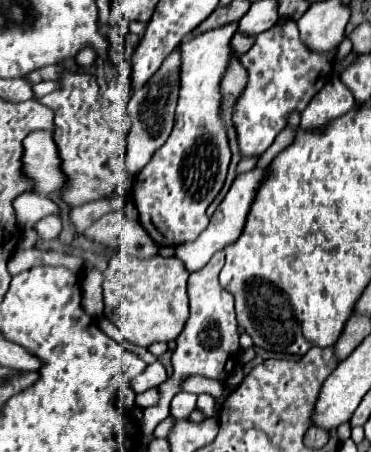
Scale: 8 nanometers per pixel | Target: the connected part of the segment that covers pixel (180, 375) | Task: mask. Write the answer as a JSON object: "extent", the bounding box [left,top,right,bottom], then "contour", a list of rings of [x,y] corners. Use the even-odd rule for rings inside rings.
{"extent":[143,251,239,433],"contour":[[[219,251],[211,257],[211,261],[189,275],[189,307],[191,315],[185,323],[183,333],[177,337],[177,347],[173,351],[173,375],[163,385],[159,385],[159,403],[151,409],[145,409],[143,419],[143,433],[153,433],[153,429],[169,415],[169,403],[173,395],[181,391],[181,383],[193,375],[209,377],[225,381],[237,363],[239,355],[239,333],[237,333],[237,319],[233,309],[233,297],[219,285],[219,271],[225,265],[225,253]]]}

